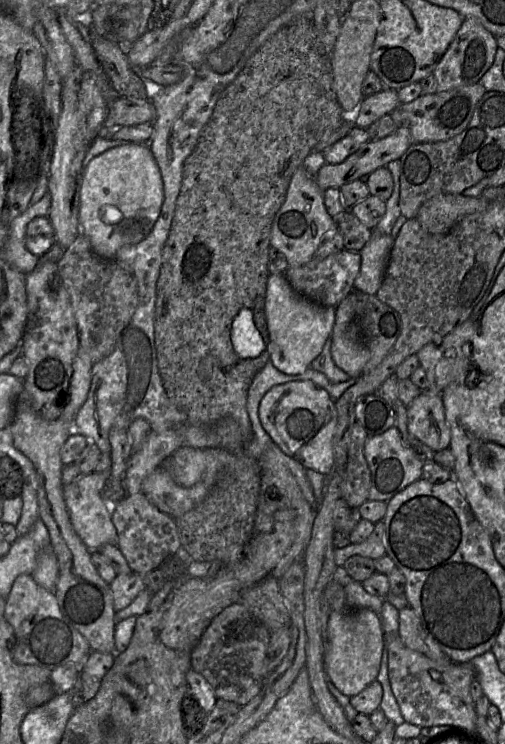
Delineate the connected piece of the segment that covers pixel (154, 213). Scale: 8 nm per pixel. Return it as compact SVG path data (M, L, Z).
M122 143L121 145L109 149L100 155L94 157L86 167L83 168L80 178L80 191L79 191L79 210L78 210L78 222L80 232L87 238L93 251L104 259L114 259L119 248L124 245L134 245L143 241L152 231L155 222L157 221L161 207L163 204L163 182L159 167L153 157L149 144L139 143Z

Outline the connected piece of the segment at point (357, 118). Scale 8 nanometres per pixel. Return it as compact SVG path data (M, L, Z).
M384 88L378 93L364 97L353 114L353 126L367 129L382 116L390 114L400 104L397 92L398 90Z

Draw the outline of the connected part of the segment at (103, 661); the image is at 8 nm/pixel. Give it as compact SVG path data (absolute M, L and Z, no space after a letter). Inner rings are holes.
M91 651L80 665L83 701L93 698L101 681L114 664L115 655Z

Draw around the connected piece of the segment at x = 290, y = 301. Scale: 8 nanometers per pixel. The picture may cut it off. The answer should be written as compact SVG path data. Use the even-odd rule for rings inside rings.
M269 274L266 288L265 313L270 337L270 361L288 375L303 373L321 353L325 341L332 334L336 307L322 306L298 295L289 284L285 274Z

